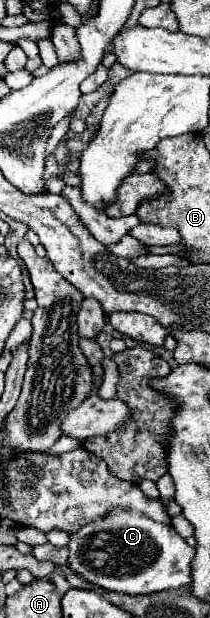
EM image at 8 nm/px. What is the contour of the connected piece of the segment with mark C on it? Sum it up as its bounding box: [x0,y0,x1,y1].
[68,510,194,594]

